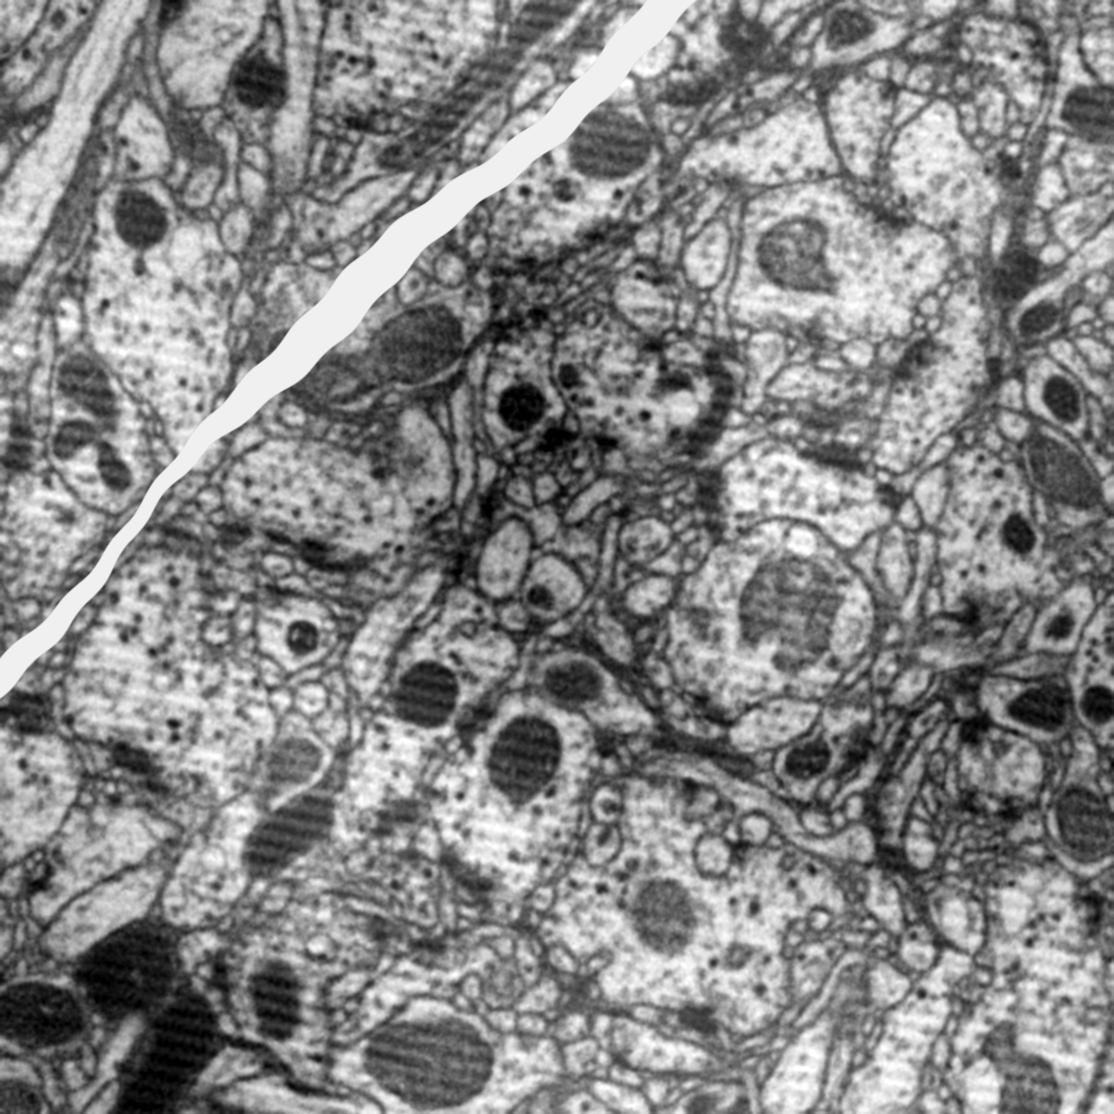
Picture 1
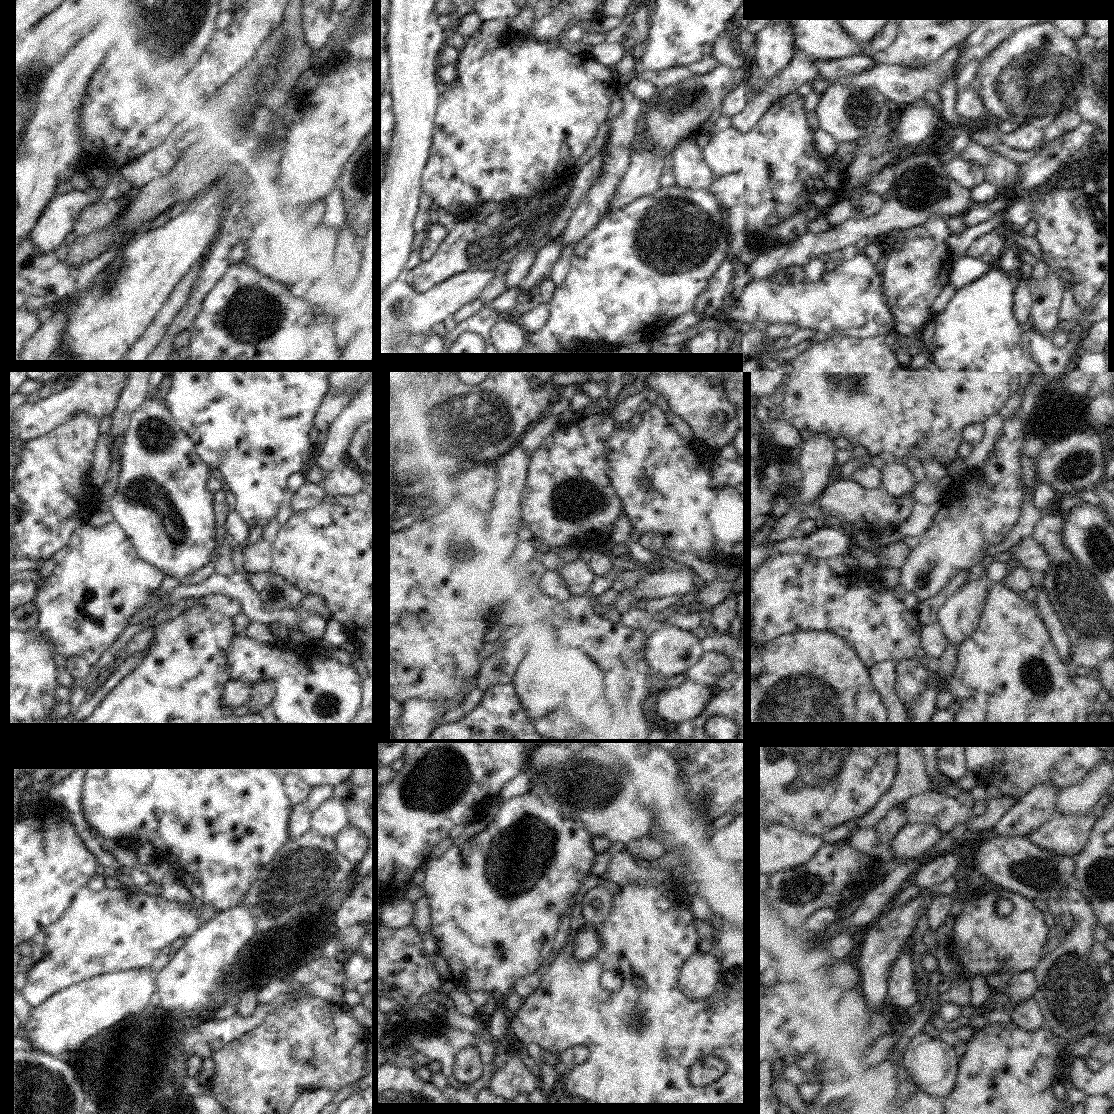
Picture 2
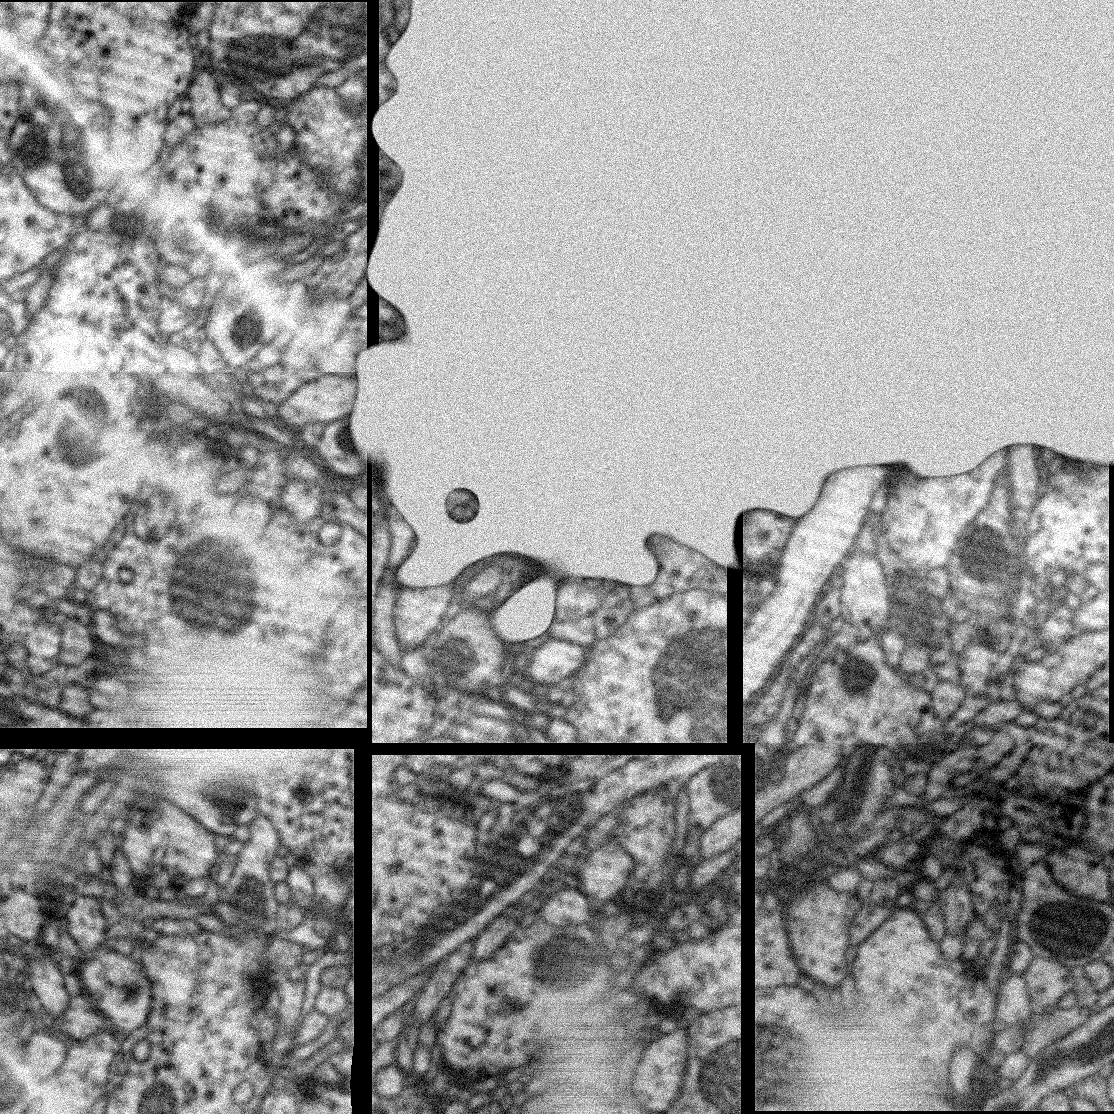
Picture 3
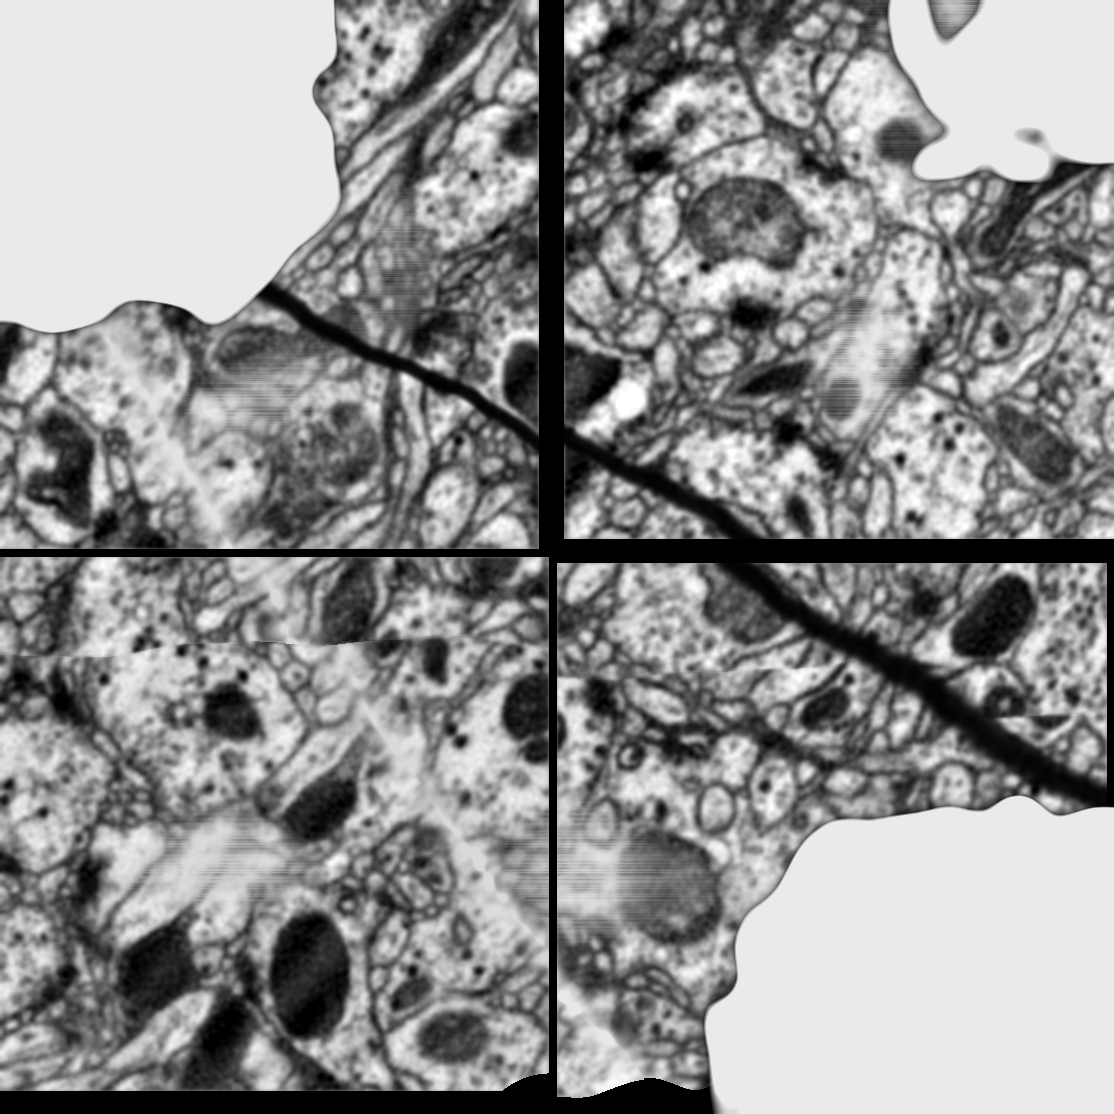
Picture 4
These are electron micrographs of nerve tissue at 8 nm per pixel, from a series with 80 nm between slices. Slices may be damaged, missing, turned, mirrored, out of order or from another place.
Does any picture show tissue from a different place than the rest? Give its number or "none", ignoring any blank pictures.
none

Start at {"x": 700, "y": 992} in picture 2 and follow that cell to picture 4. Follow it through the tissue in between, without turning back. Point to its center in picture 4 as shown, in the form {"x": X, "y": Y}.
{"x": 716, "y": 810}

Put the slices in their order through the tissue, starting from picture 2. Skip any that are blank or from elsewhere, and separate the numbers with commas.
2, 1, 3, 4

